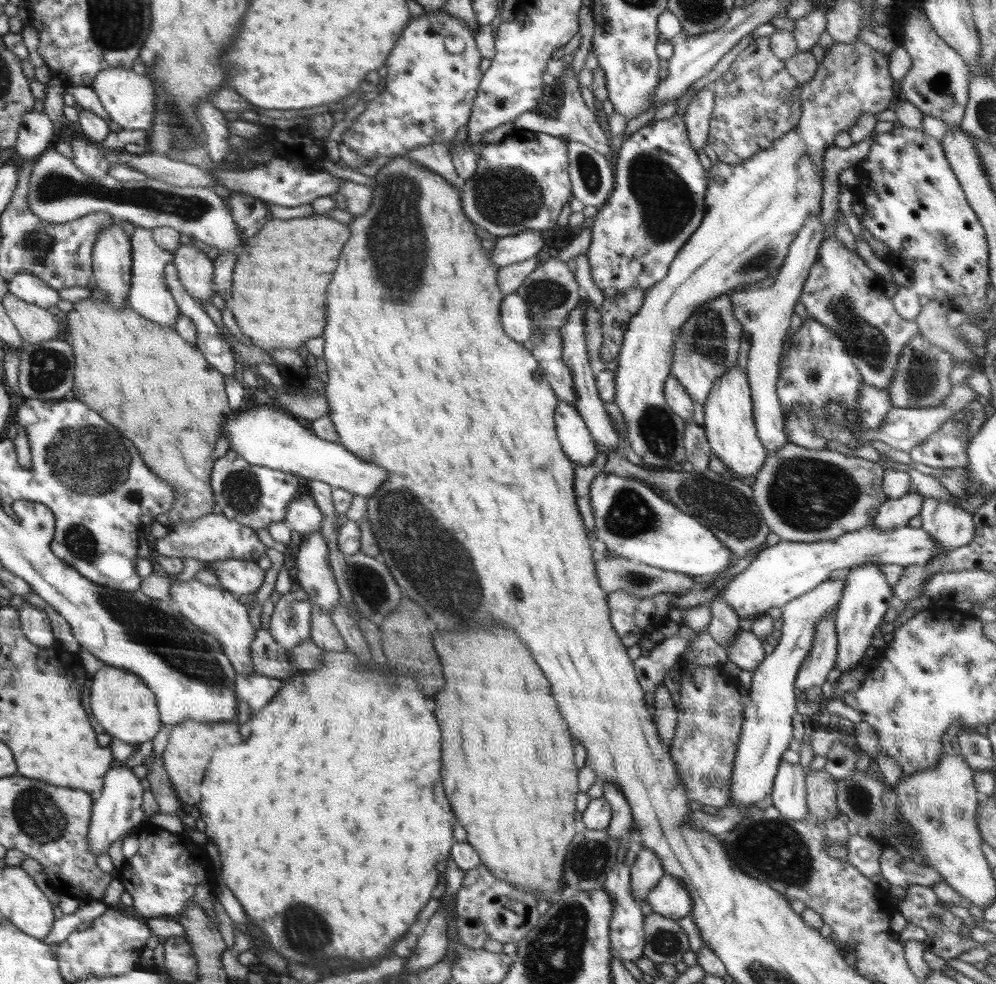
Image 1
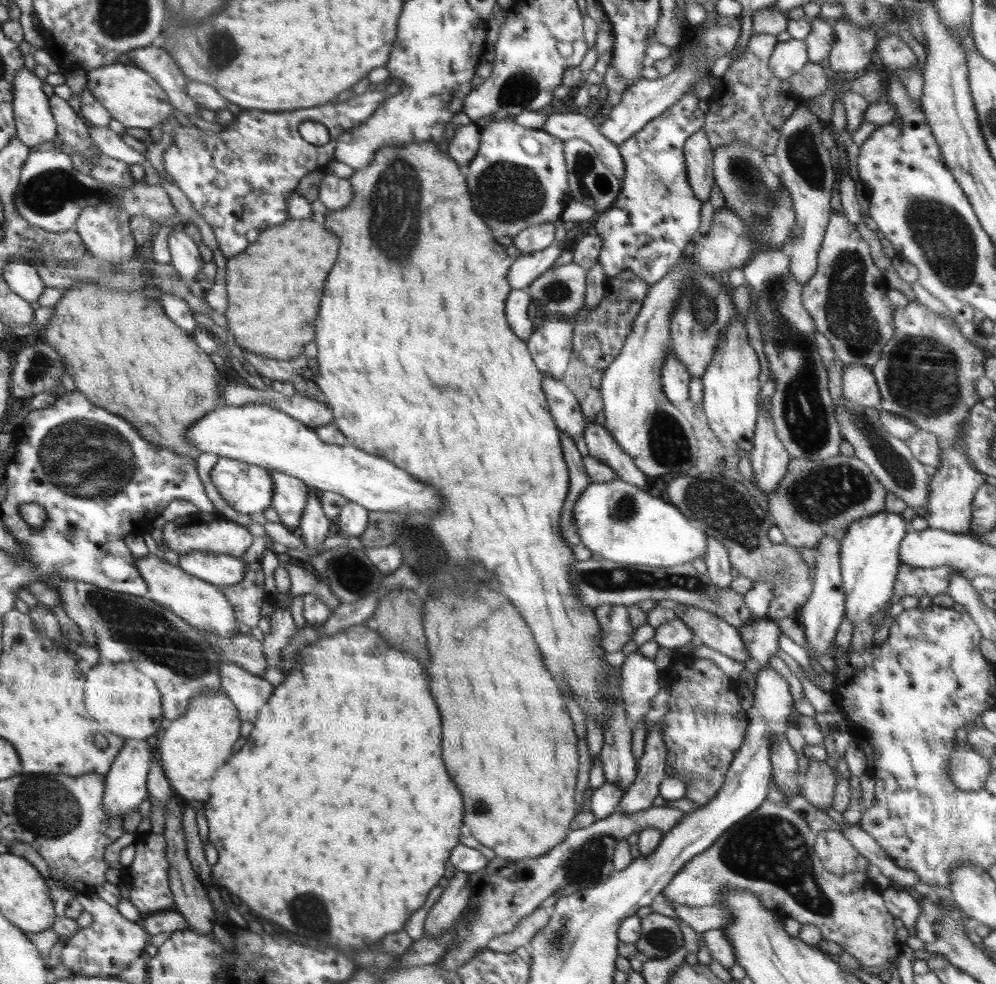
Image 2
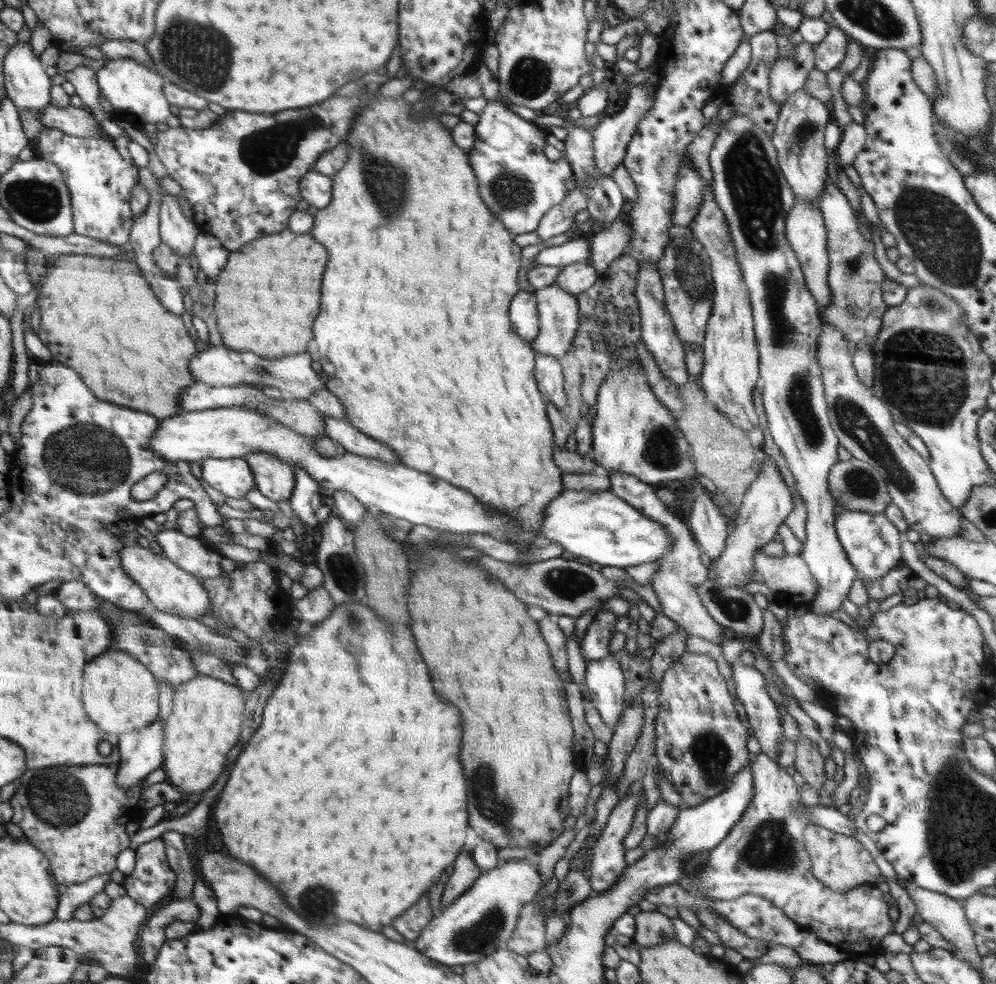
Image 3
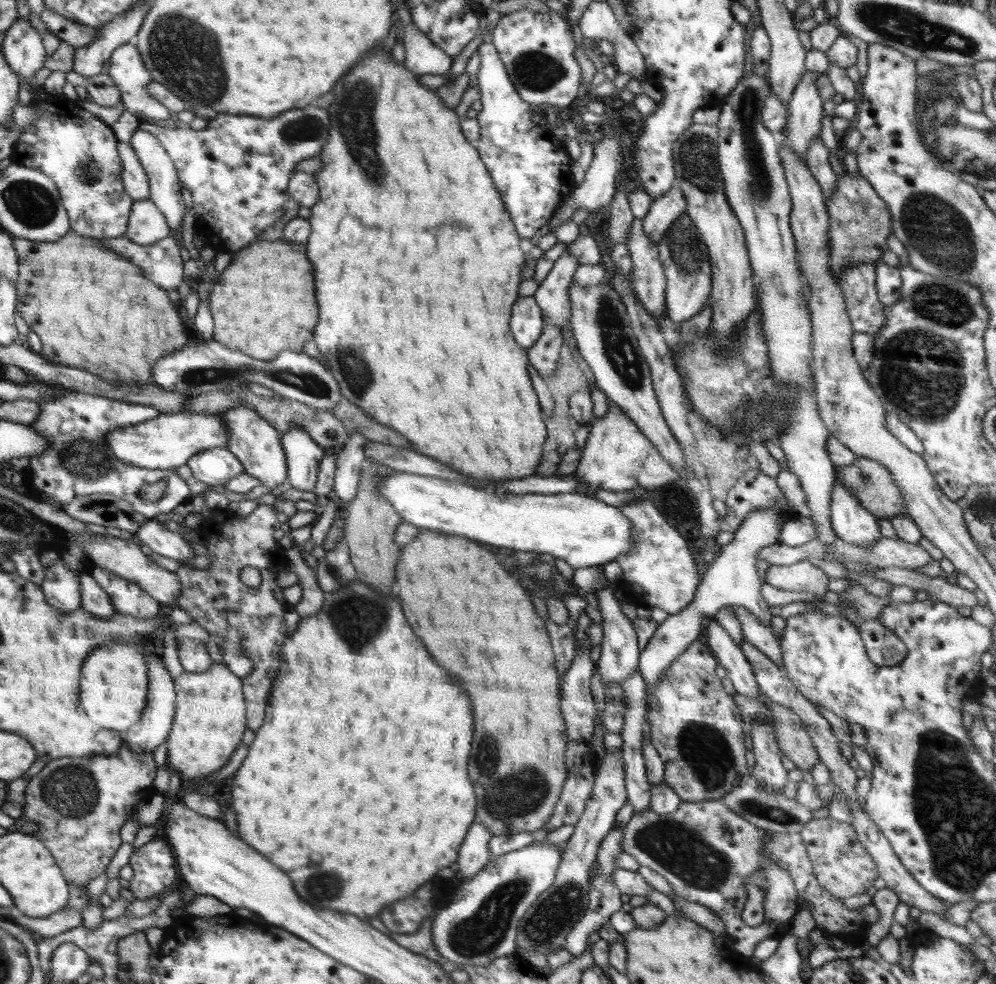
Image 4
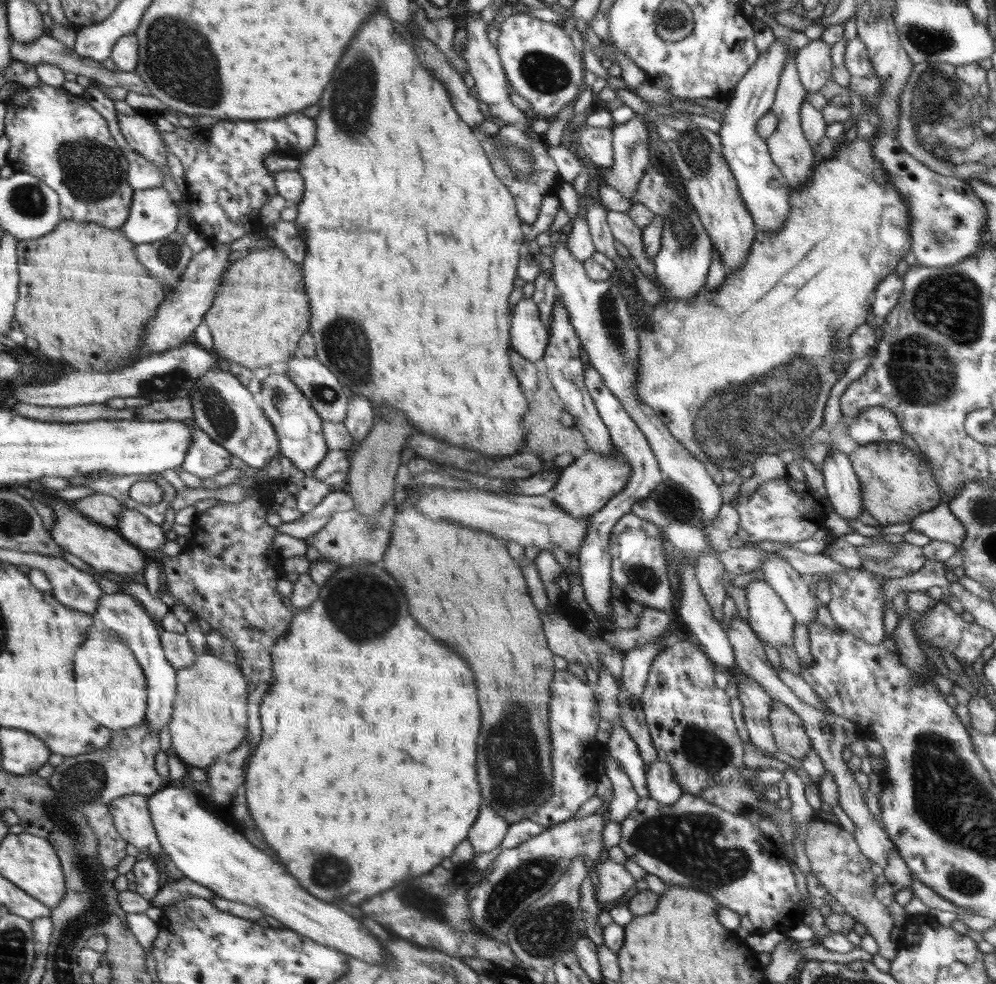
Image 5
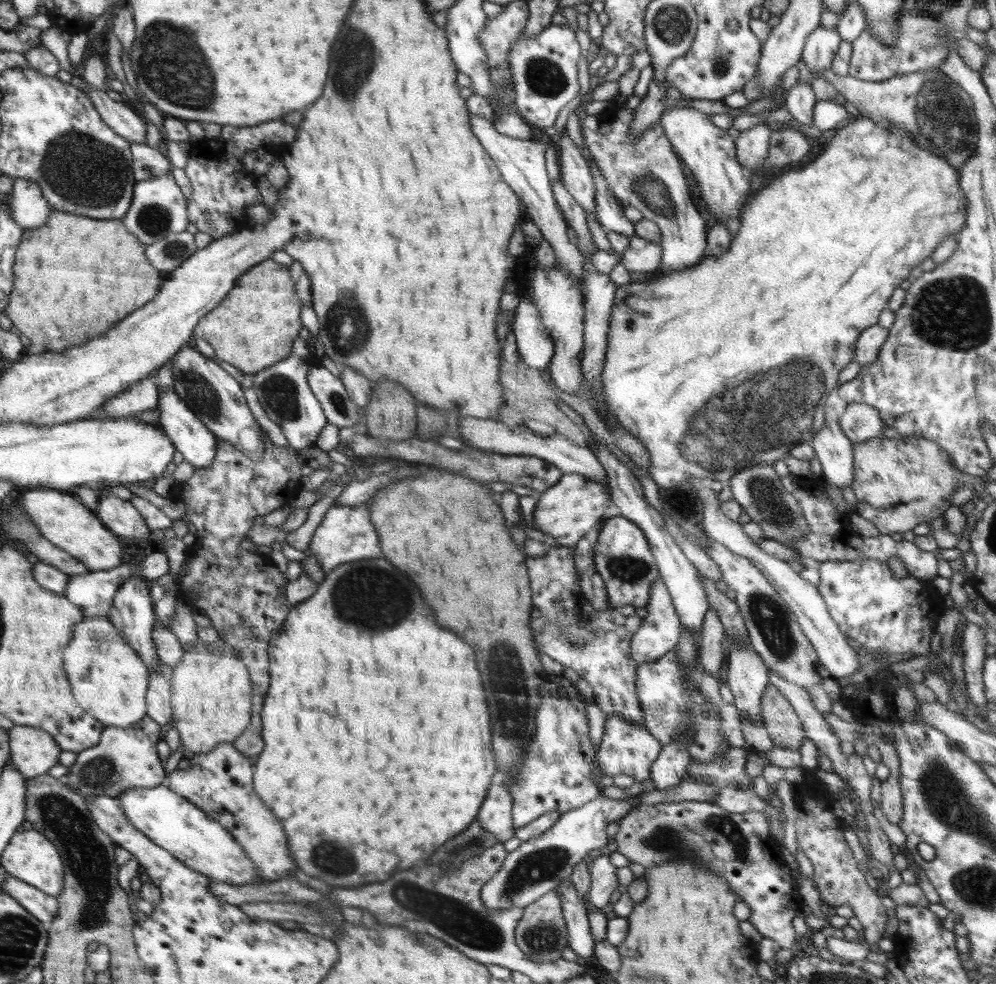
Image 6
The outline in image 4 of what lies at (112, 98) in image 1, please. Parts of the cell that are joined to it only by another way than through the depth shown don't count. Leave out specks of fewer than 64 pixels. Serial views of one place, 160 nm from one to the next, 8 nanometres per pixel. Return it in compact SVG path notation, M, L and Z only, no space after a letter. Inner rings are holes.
M126 42L114 49L114 52L110 55L110 65L105 70L110 78L114 81L114 84L120 89L120 103L124 105L124 111L130 112L130 114L136 116L139 121L154 122L160 120L168 120L171 118L171 113L165 105L160 104L158 99L154 99L150 96L146 87L150 85L151 72L145 67L144 60L141 56L140 49L134 42Z

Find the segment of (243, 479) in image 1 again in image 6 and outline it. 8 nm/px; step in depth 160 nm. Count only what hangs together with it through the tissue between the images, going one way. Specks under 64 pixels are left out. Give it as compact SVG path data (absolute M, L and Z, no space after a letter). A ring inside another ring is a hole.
M174 388L162 390L159 399L160 422L157 425L161 430L173 440L177 447L178 459L186 460L195 468L208 468L213 464L215 454L217 454L218 438L209 428L206 428L205 423L174 391Z

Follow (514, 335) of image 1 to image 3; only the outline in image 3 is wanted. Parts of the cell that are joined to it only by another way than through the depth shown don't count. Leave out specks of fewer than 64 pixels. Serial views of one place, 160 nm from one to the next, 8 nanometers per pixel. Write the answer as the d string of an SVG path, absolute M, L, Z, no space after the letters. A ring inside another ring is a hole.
M526 290L518 291L509 306L509 319L518 336L529 343L534 342L539 331L536 294Z

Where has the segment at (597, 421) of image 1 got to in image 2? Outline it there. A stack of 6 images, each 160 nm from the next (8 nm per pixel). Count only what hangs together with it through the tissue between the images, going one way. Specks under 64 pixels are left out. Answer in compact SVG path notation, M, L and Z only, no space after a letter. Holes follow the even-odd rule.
M595 420L590 421L585 423L583 436L592 457L617 472L618 479L625 480L634 484L635 487L647 491L647 476L634 464L634 459L623 451L606 427Z

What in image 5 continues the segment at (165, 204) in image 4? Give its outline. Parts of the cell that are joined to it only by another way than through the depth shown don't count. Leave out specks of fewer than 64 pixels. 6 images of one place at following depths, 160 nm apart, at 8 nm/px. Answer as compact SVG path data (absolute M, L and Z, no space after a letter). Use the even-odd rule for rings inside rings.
M116 112L116 122L126 144L146 161L155 164L164 175L167 170L167 152L150 114L137 112L133 116L125 116Z

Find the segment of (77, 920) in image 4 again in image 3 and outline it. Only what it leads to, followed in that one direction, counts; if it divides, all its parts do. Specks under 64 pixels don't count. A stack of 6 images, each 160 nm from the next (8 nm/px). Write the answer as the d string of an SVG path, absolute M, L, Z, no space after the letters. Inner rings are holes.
M96 876L85 883L61 885L60 906L57 908L58 920L74 919L74 910L81 904L87 903L95 894L102 892L110 878Z

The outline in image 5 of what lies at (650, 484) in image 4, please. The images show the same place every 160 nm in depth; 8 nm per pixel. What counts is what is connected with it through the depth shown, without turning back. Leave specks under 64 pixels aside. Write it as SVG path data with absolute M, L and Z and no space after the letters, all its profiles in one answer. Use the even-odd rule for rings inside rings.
M616 446L611 455L603 455L588 448L582 456L575 458L572 464L561 470L558 481L549 495L563 511L569 512L574 518L589 518L591 514L604 507L613 496L624 490L630 477L631 466Z

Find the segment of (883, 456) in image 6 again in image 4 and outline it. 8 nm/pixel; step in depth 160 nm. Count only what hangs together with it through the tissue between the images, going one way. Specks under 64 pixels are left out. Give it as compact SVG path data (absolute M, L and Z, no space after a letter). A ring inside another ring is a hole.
M858 456L852 464L848 466L835 467L835 478L839 478L841 483L849 490L851 496L856 497L859 503L871 512L877 519L884 518L890 520L892 516L907 516L904 499L896 486L890 471L879 462Z

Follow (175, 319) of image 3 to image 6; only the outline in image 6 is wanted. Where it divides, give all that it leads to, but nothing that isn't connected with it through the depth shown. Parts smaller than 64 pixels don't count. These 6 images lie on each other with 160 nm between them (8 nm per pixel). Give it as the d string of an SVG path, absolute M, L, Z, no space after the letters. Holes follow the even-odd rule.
M50 210L44 227L25 230L15 259L14 291L5 315L30 339L27 355L64 352L98 338L158 295L160 271L145 256L146 244L125 228L123 220L97 220Z

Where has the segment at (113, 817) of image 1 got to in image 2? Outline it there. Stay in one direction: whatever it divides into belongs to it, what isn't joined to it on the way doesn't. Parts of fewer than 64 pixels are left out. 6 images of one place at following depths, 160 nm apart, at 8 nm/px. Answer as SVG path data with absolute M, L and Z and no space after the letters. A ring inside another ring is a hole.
M125 739L125 746L121 748L117 758L113 760L113 766L105 775L104 809L107 816L123 816L139 808L146 800L146 774L150 770L153 756L154 748L148 746L146 739Z

